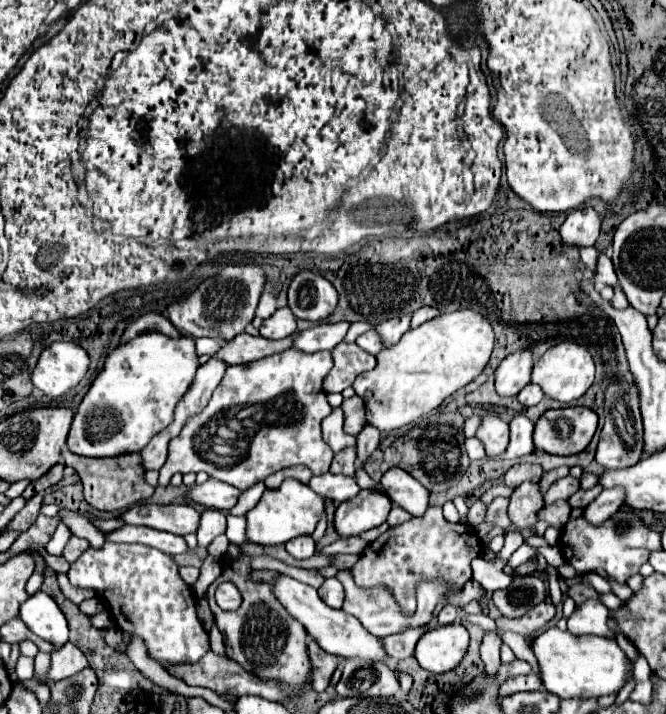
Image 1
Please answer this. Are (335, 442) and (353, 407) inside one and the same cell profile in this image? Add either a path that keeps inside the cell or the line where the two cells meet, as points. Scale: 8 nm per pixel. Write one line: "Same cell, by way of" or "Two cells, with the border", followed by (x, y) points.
Two cells, with the border (341, 407), (341, 409), (343, 409), (344, 415), (343, 431), (346, 434), (356, 437)

